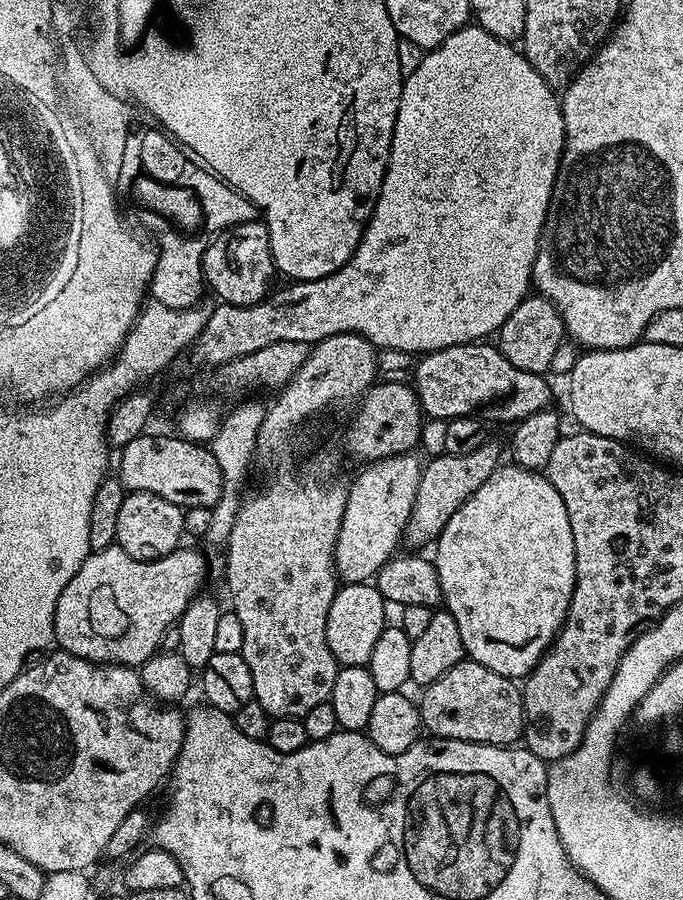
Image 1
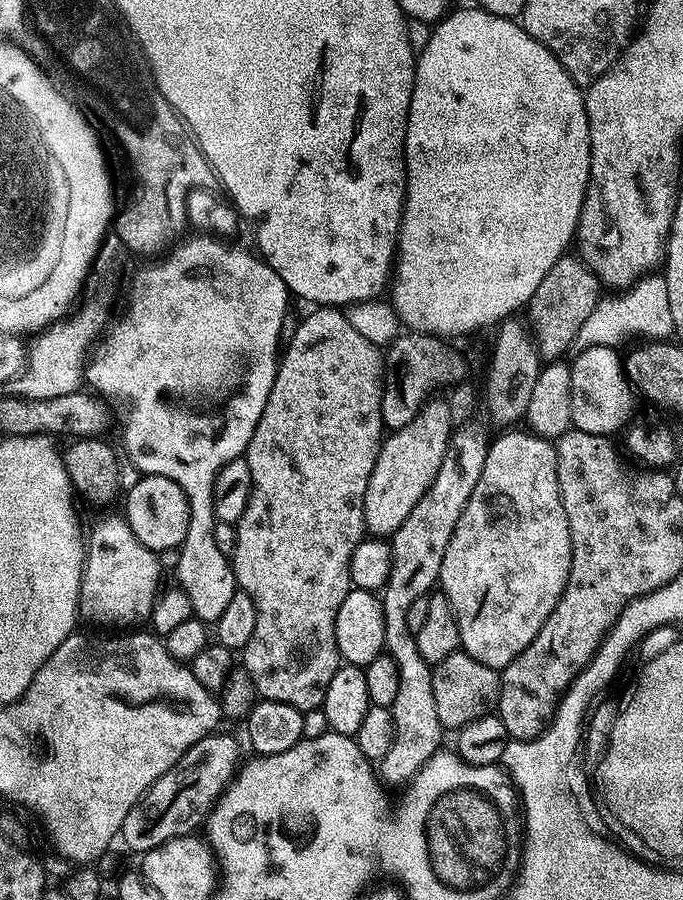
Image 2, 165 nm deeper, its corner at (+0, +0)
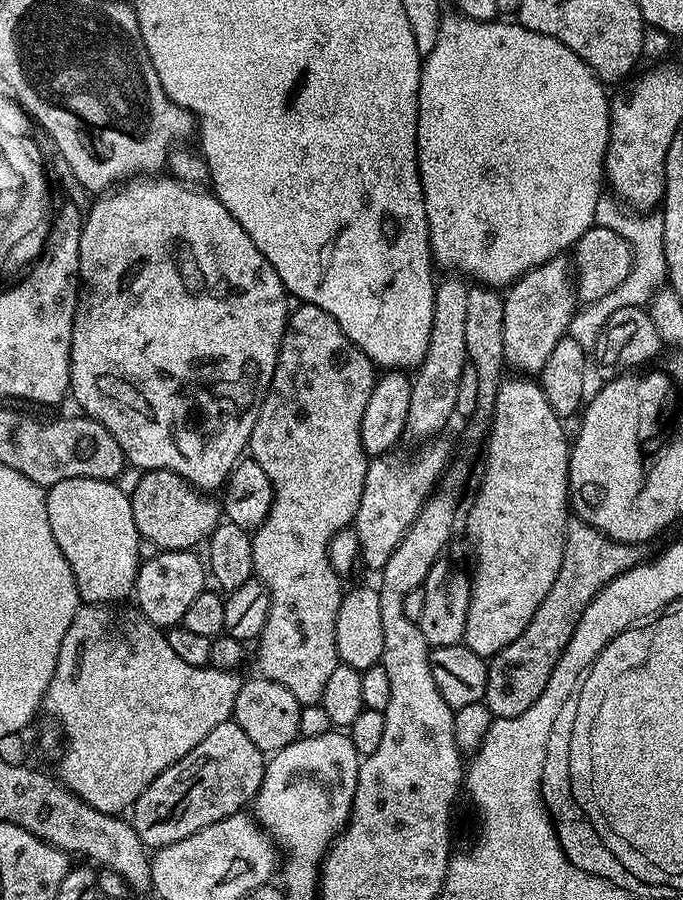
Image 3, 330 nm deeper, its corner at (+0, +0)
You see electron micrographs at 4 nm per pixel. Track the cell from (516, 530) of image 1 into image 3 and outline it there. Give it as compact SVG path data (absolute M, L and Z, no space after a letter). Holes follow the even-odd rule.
M512 374L501 380L498 398L492 411L492 423L486 433L488 461L484 464L484 481L468 508L468 540L476 555L476 573L471 573L470 610L462 643L474 654L491 658L518 634L530 626L534 610L542 606L558 570L562 566L564 535L570 519L568 490L568 453L570 436L564 433L565 421L546 402L546 394L535 379Z

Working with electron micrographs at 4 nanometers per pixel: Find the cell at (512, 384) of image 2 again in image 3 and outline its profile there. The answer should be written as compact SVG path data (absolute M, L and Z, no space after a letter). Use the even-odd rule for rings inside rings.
M563 255L553 256L542 266L530 270L515 281L504 296L504 363L517 373L539 374L554 346L566 335L568 323L578 307L574 272L564 259Z

